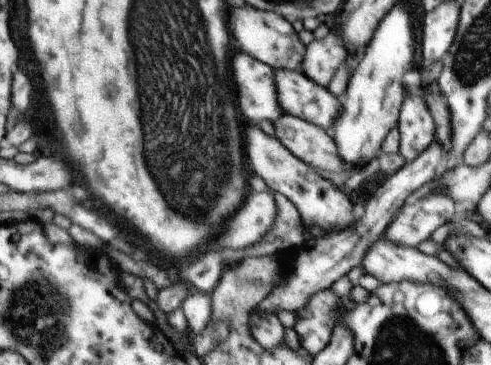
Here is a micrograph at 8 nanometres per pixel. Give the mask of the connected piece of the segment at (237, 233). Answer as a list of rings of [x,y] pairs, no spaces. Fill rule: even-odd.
[[[268,191],[252,192],[236,216],[228,222],[226,232],[216,242],[218,248],[246,248],[262,240],[276,220],[276,200]]]

